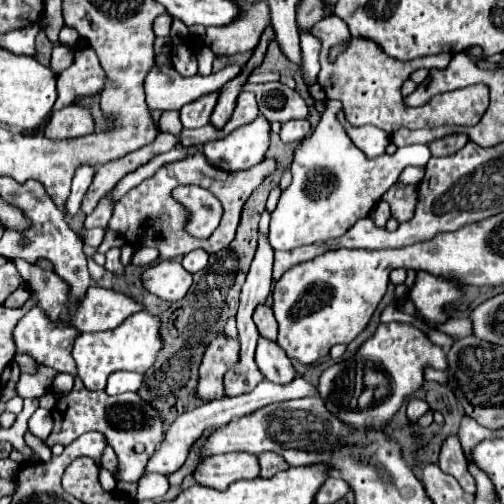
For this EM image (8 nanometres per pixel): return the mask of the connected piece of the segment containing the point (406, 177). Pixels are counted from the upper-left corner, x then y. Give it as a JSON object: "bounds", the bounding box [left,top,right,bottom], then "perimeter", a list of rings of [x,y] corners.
{"bounds":[400,167,424,185],"perimeter":[[[406,167],[400,175],[400,181],[404,181],[406,185],[418,185],[422,181],[424,175],[424,167]]]}

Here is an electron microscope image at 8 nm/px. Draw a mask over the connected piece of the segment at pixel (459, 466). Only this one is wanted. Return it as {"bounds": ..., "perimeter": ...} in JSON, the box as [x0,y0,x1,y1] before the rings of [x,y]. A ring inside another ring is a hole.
{"bounds":[438,437,476,495],"perimeter":[[[448,437],[442,445],[442,451],[440,451],[440,459],[438,459],[438,465],[442,467],[444,473],[452,475],[460,485],[462,489],[468,493],[468,495],[474,495],[476,493],[476,483],[474,483],[474,477],[468,473],[466,469],[466,461],[464,461],[464,451],[462,451],[462,445],[458,441],[458,437]]]}

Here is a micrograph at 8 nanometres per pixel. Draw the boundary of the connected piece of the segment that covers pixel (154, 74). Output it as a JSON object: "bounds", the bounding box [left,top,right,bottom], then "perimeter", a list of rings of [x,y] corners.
{"bounds":[144,63,240,109],"perimeter":[[[154,63],[144,79],[146,103],[152,109],[180,109],[210,91],[222,89],[230,79],[238,77],[240,71],[238,65],[228,65],[208,77],[182,77],[172,63]]]}

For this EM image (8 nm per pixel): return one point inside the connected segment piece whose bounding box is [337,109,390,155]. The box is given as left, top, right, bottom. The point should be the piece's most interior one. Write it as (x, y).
(370, 139)

